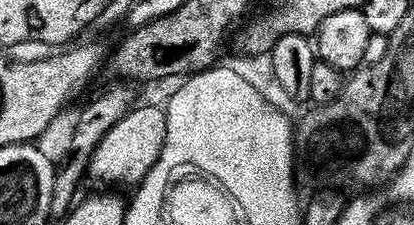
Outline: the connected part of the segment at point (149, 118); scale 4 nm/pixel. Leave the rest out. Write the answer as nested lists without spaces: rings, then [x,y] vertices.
[[[153,104],[134,106],[122,120],[115,122],[107,134],[95,146],[89,159],[88,179],[98,180],[101,186],[117,186],[113,184],[130,184],[136,186],[155,166],[161,153],[159,145],[165,141],[165,110]]]

